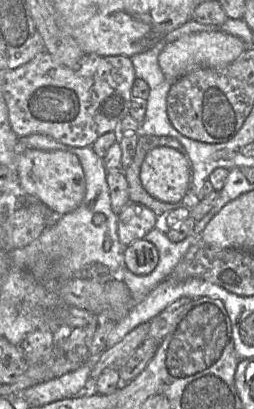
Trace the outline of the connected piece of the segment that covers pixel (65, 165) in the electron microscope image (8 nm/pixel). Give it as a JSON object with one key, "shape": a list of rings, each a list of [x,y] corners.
{"shape":[[[26,149],[16,157],[16,169],[21,190],[46,205],[56,215],[75,210],[86,191],[85,176],[78,157],[64,150]]]}

